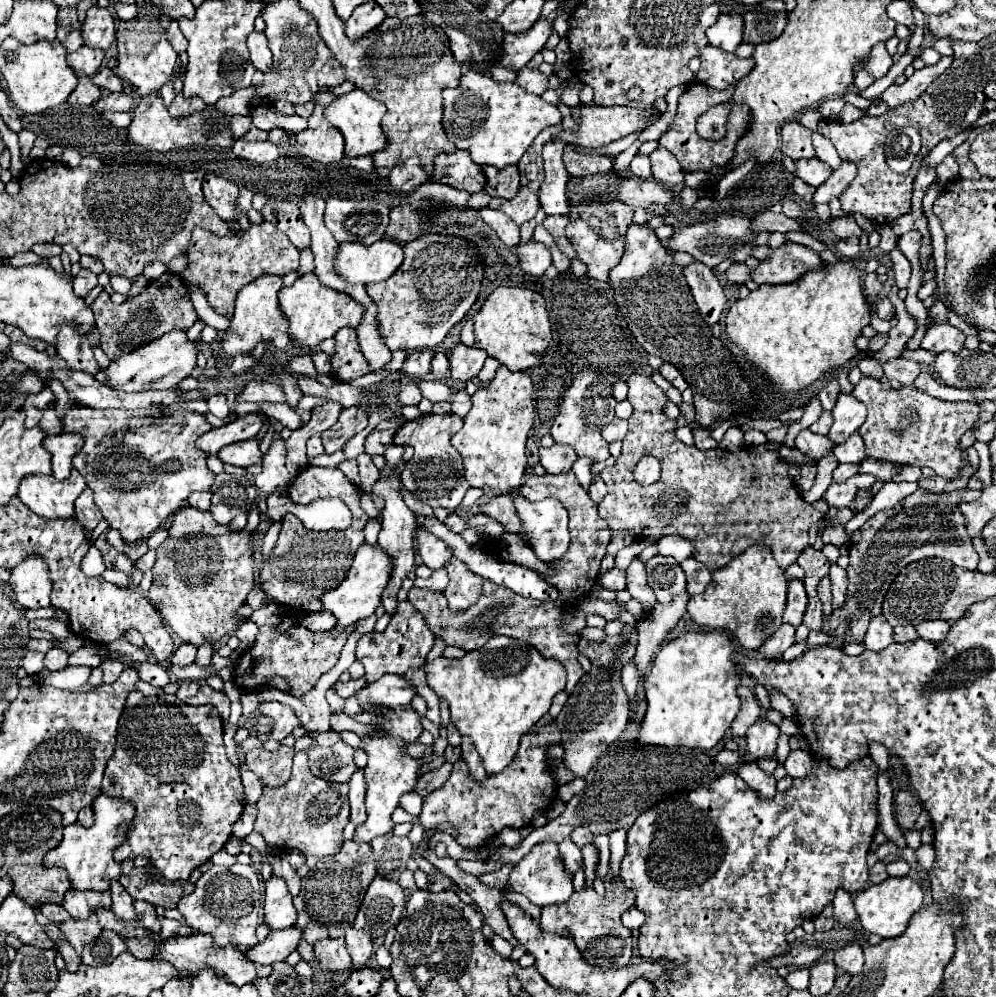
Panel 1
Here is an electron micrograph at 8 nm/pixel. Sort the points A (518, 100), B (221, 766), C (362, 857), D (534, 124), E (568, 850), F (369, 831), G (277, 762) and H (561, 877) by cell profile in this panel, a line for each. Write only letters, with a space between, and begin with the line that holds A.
A D
B
C
E
F
G
H

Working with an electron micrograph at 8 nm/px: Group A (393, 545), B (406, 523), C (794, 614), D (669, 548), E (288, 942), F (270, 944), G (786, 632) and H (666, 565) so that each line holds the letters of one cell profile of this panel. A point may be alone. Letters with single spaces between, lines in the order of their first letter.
A B
C
D
E F
G
H

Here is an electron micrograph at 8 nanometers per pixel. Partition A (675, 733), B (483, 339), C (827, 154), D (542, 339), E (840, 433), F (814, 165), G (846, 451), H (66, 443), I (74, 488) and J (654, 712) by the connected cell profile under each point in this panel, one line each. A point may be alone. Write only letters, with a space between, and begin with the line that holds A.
A J
B D
C
E
F
G
H
I

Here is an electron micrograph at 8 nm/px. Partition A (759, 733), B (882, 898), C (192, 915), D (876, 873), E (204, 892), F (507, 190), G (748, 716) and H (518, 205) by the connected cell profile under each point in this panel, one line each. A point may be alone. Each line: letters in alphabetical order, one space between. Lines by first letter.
A
B
C E
D
F
G
H

